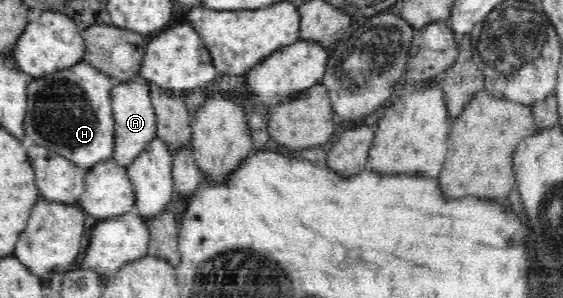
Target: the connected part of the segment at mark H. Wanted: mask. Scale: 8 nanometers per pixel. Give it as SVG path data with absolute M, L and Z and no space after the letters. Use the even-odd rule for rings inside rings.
M85 60L69 69L33 78L27 86L27 111L23 129L26 140L44 146L73 162L83 171L113 156L115 122L111 107L112 77Z

